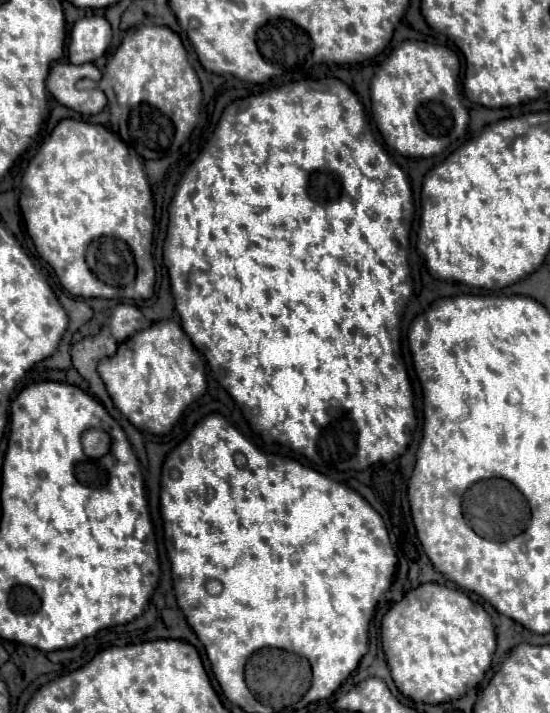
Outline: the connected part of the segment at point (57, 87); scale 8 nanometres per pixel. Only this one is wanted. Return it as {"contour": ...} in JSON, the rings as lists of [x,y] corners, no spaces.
{"contour":[[[54,63],[54,65],[50,67],[50,75],[48,75],[48,79],[46,79],[46,87],[48,87],[48,91],[54,95],[54,99],[56,99],[58,103],[62,103],[62,105],[66,105],[66,107],[70,107],[70,109],[74,109],[74,111],[78,111],[78,113],[82,113],[82,115],[96,115],[96,113],[100,113],[100,111],[104,109],[104,105],[106,105],[106,95],[104,95],[104,91],[102,91],[102,89],[78,89],[76,83],[78,83],[80,79],[92,79],[94,83],[98,83],[100,77],[102,77],[102,73],[100,73],[100,69],[98,69],[94,63],[82,63],[82,65],[74,65],[74,63]]]}

